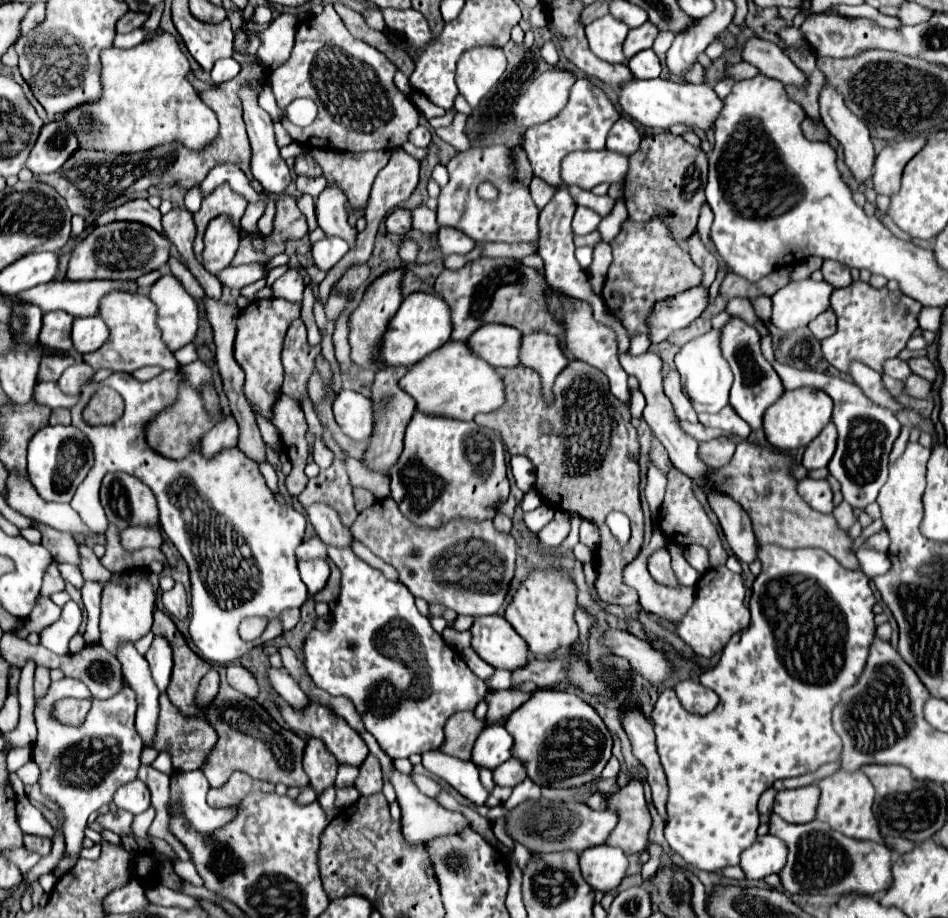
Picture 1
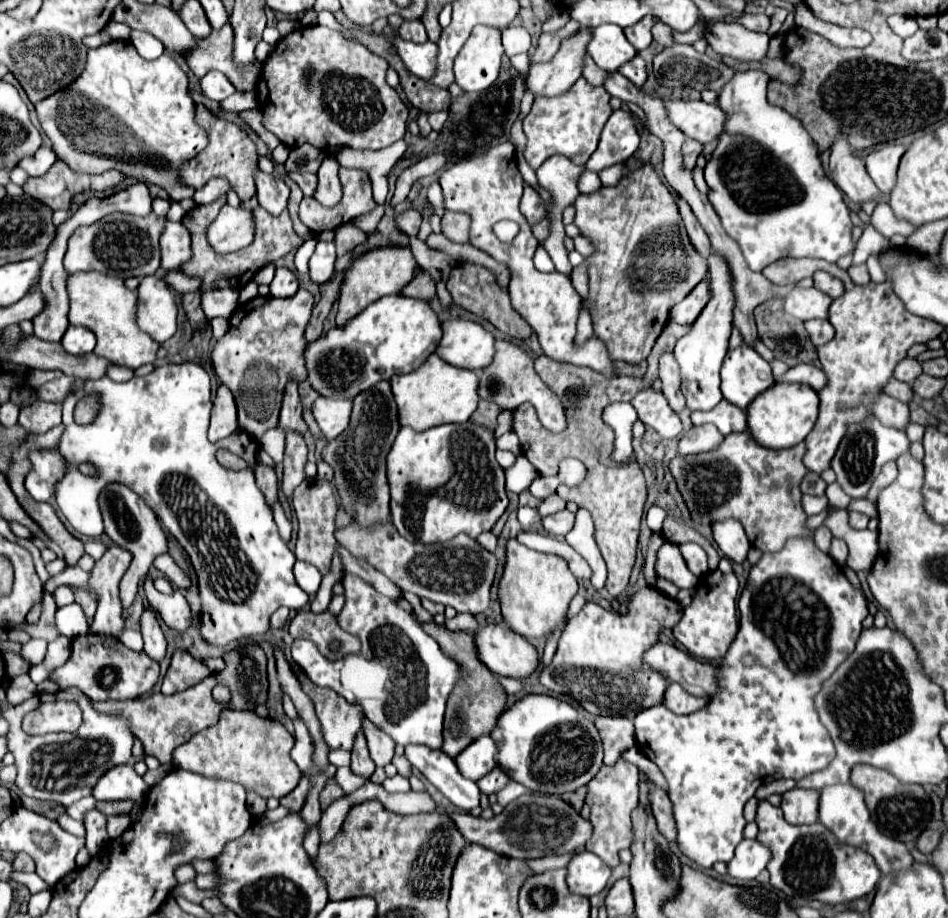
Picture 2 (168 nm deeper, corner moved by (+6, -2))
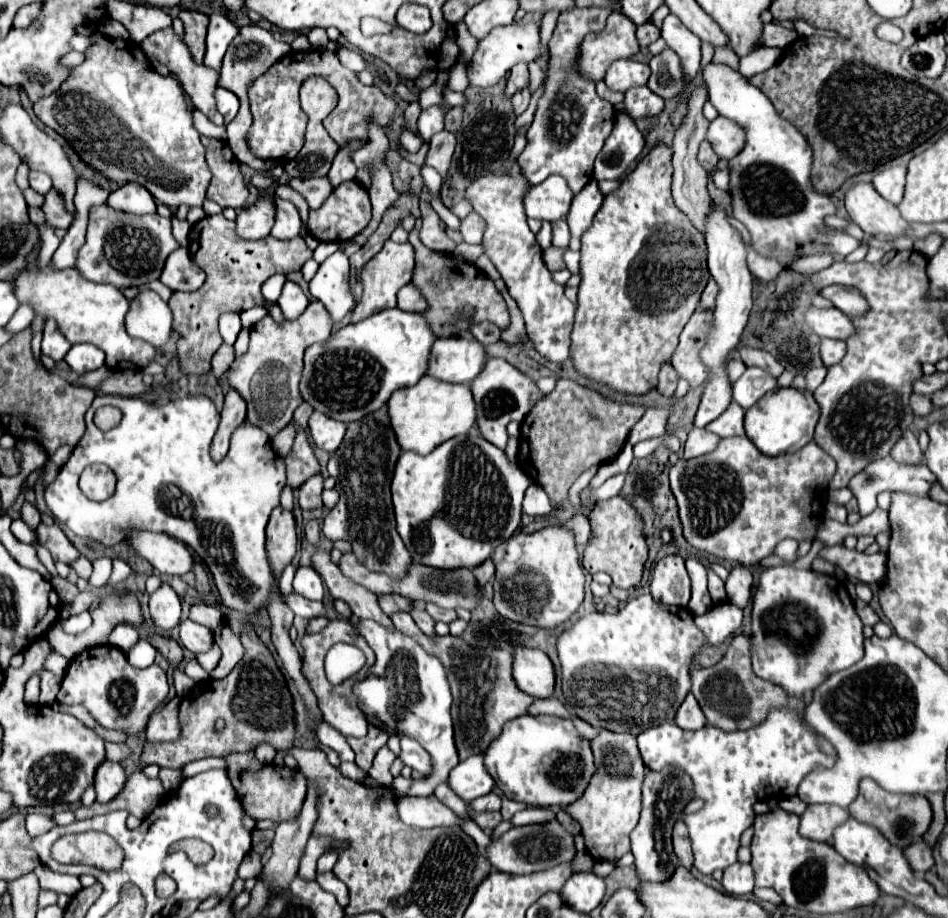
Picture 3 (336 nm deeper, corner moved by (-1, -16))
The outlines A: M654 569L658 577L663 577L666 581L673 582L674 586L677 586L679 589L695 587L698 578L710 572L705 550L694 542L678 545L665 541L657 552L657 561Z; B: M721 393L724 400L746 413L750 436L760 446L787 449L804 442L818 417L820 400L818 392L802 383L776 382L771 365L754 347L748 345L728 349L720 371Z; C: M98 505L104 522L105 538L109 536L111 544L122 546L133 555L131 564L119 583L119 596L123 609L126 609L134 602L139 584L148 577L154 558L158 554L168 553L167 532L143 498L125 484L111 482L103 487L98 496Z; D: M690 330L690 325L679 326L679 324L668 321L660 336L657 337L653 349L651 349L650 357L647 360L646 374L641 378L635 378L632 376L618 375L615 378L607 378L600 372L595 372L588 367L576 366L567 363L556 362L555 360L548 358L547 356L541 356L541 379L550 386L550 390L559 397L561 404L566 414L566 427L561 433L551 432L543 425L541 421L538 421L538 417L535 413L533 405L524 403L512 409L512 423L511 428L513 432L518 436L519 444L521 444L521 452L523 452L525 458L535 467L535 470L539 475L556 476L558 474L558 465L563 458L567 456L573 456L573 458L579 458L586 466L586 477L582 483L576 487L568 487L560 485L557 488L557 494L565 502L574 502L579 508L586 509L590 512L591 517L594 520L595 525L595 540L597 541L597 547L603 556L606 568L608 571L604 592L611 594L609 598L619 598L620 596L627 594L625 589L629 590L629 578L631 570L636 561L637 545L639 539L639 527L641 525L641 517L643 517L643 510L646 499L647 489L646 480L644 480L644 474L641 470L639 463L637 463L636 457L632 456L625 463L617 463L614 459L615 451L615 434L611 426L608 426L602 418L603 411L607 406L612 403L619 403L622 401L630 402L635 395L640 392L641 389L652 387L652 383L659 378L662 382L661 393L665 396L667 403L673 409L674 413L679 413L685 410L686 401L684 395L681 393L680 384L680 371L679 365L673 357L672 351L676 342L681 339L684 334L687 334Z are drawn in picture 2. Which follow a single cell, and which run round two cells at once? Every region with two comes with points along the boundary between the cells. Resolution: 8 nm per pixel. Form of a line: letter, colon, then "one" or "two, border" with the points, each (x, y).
A: two, border (679, 545), (678, 548), (687, 567), (698, 577)
B: two, border (776, 383), (761, 393), (746, 408), (745, 412)
C: one
D: two, border (671, 352), (664, 353), (657, 360), (658, 377)

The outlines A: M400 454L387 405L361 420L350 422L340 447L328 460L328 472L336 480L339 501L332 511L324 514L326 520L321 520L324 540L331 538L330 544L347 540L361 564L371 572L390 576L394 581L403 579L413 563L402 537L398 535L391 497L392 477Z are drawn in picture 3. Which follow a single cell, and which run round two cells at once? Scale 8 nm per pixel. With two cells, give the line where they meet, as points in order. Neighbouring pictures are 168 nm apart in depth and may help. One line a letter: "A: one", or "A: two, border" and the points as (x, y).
A: one

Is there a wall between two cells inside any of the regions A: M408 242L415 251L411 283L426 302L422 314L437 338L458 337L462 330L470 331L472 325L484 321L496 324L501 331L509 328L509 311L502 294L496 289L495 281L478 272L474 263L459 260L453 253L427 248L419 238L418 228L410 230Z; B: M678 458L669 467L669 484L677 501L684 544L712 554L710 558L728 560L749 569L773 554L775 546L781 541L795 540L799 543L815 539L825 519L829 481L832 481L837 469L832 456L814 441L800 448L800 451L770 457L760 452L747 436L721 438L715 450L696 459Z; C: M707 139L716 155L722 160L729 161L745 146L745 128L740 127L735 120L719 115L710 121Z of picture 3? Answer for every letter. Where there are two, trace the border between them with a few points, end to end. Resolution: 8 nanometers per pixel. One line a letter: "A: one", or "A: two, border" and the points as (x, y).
A: one
B: one
C: one

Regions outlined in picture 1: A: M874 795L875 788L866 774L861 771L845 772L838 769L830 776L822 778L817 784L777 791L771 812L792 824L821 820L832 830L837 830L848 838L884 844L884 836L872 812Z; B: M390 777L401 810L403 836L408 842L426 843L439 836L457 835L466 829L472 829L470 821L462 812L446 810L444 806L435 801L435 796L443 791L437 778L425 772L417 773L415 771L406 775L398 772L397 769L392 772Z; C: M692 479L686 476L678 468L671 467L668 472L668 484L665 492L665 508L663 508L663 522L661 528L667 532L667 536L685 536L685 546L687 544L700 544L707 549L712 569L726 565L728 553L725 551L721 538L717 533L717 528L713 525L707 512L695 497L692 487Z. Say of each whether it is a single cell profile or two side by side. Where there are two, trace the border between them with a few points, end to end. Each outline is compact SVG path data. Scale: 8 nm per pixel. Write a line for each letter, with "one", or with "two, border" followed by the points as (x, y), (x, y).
A: two, border (817, 784), (819, 798), (815, 811), (816, 818)
B: two, border (410, 775), (410, 780), (425, 795), (433, 799)
C: one

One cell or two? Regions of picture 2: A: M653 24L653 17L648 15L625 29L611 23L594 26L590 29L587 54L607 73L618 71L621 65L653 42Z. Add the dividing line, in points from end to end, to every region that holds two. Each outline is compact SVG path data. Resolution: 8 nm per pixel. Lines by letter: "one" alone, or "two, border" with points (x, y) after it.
A: two, border (624, 29), (623, 32), (626, 39), (637, 52)

